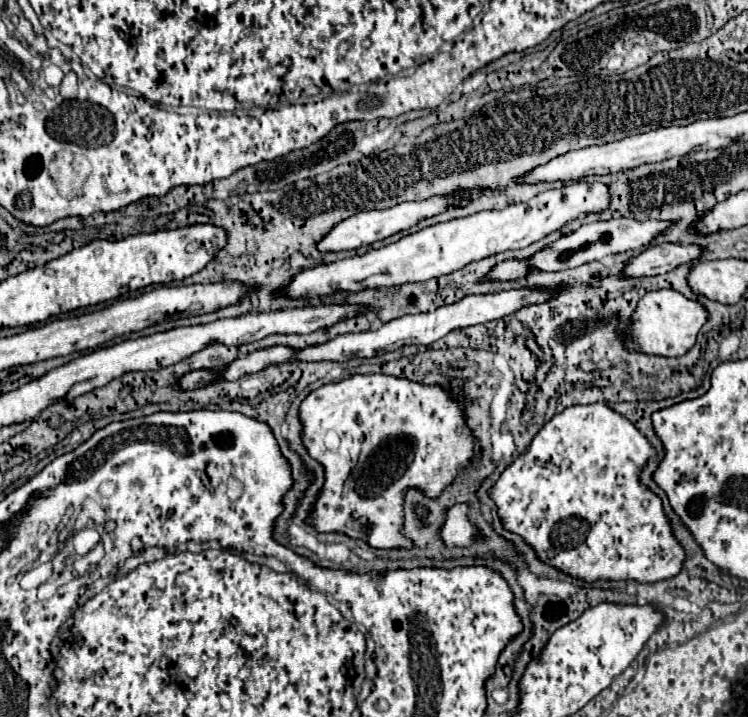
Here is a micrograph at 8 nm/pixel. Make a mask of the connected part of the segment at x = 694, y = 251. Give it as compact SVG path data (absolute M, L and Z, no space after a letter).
M683 244L651 246L645 252L641 252L637 258L627 262L625 274L633 276L633 278L665 274L665 272L671 272L673 268L677 268L681 264L699 260L701 254L703 254L703 250L697 244L689 244L689 246L683 246Z

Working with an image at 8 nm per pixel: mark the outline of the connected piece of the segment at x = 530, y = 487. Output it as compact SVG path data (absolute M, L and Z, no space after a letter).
M597 402L597 404L587 404L587 406L571 406L565 412L557 414L555 418L551 418L541 430L539 434L533 438L527 454L521 454L515 458L515 462L501 474L501 478L497 480L497 484L491 490L491 498L495 500L497 508L499 508L499 516L503 520L503 528L511 530L519 536L523 536L539 554L539 558L563 572L567 572L569 576L577 576L581 580L587 582L595 582L599 578L611 578L611 580L625 580L625 578L633 578L637 582L657 582L657 580L665 580L675 576L681 568L683 568L683 546L679 544L679 540L673 534L671 522L665 518L665 510L663 510L663 502L661 498L651 492L647 486L641 484L639 474L641 470L647 466L649 458L655 456L655 448L651 446L651 442L621 414L617 414L615 410L611 410L607 404Z

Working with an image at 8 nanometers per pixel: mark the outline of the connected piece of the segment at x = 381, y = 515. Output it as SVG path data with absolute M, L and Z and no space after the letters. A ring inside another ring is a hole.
M355 374L309 392L307 398L299 404L299 420L303 426L301 440L309 456L325 468L325 484L317 494L317 500L309 516L305 518L305 524L313 526L317 532L341 532L349 538L365 540L371 548L381 548L381 550L413 548L413 540L403 536L405 492L417 488L429 498L439 498L441 492L457 478L457 470L465 468L467 464L483 456L477 440L471 434L471 428L467 426L463 390L465 390L465 380L449 380L447 386L441 386L441 384L419 384L407 378L397 378L387 374ZM387 438L401 438L401 444L409 446L405 454L411 456L411 460L407 468L399 472L397 482L393 482L393 486L371 486L373 490L371 494L367 494L369 484L379 482L379 478L391 478L393 452L391 452L391 440Z

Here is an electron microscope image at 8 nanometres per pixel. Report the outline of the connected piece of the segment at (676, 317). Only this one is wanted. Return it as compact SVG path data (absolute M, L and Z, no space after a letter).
M675 290L647 292L633 314L633 324L629 326L629 332L633 332L637 338L637 350L645 354L683 356L695 346L695 338L703 324L707 322L707 316L709 312L701 302L685 298L681 292Z

